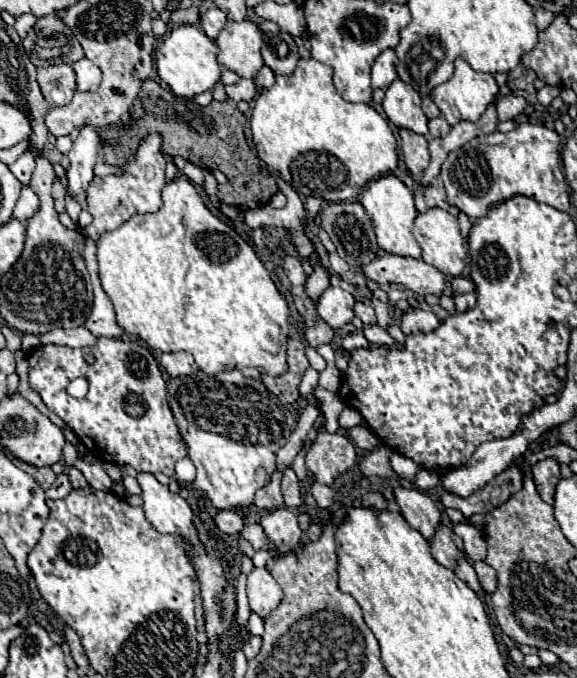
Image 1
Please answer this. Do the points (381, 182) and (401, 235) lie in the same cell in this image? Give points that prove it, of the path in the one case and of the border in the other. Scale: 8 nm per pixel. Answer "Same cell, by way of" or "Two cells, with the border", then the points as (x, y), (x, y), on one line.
Same cell, by way of (390, 210)

